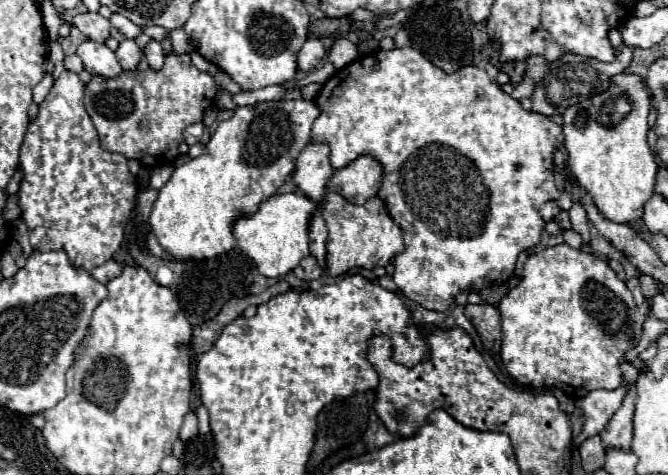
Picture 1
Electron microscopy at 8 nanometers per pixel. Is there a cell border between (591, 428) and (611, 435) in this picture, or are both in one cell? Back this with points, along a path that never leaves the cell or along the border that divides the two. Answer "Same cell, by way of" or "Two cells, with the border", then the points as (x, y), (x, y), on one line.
Two cells, with the border (600, 435), (600, 432), (610, 421), (614, 412), (622, 405), (628, 391), (628, 386), (636, 381)

